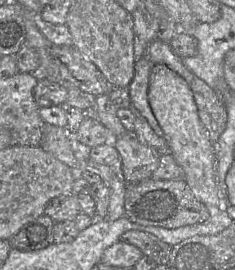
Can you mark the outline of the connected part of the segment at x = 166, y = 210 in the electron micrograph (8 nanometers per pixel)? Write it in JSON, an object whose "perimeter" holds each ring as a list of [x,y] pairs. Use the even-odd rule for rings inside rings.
{"perimeter":[[[150,178],[136,184],[126,184],[124,208],[125,216],[132,222],[166,229],[201,224],[210,219],[208,209],[194,197],[184,179],[154,180]]]}

